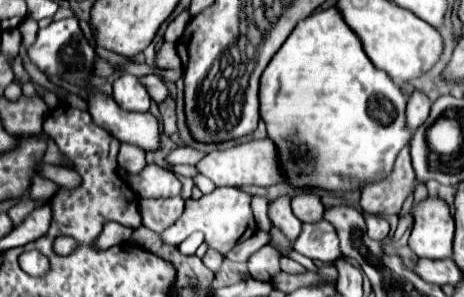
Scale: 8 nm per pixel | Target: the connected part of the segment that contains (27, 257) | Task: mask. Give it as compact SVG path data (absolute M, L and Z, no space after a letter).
M32 249L32 251L26 251L20 255L20 267L32 277L44 277L50 271L50 261L46 255Z

